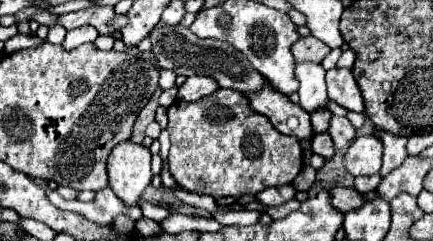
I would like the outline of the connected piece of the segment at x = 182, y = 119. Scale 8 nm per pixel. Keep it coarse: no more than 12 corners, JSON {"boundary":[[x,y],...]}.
{"boundary":[[238,90],[168,108],[180,188],[286,186],[302,146]]}

